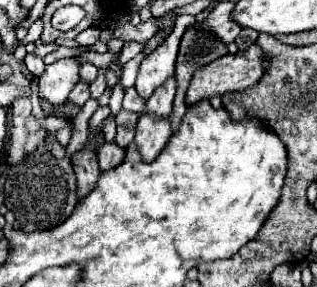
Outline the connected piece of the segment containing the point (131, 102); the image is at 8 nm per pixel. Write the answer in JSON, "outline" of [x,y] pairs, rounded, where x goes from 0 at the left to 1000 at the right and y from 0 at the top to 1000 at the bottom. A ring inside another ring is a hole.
{"outline":[[[404,307],[397,314],[397,334],[391,334],[391,355],[385,355],[385,376],[404,383],[404,390],[429,390],[429,397],[454,397],[461,376],[454,376],[461,355],[448,355],[448,341],[435,334],[429,307]]]}

